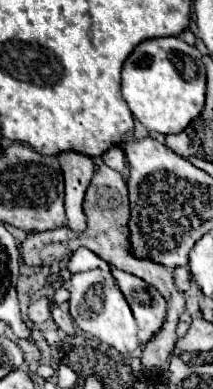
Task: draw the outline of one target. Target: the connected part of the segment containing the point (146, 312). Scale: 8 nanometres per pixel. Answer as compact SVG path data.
M113 268L113 278L117 280L121 292L125 294L125 300L129 302L129 308L137 320L139 326L139 340L149 342L153 334L163 326L167 302L163 296L149 286L145 280L127 274L123 270Z

